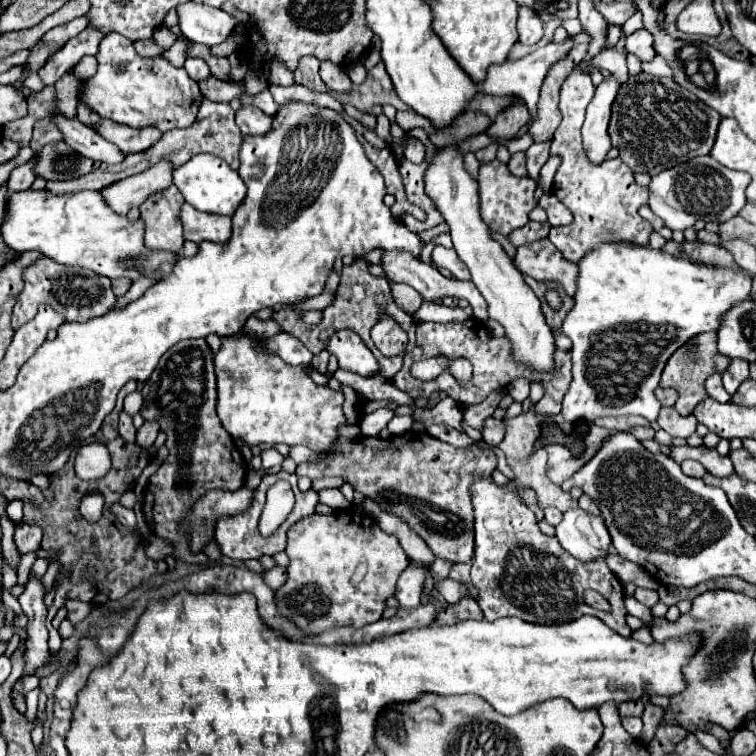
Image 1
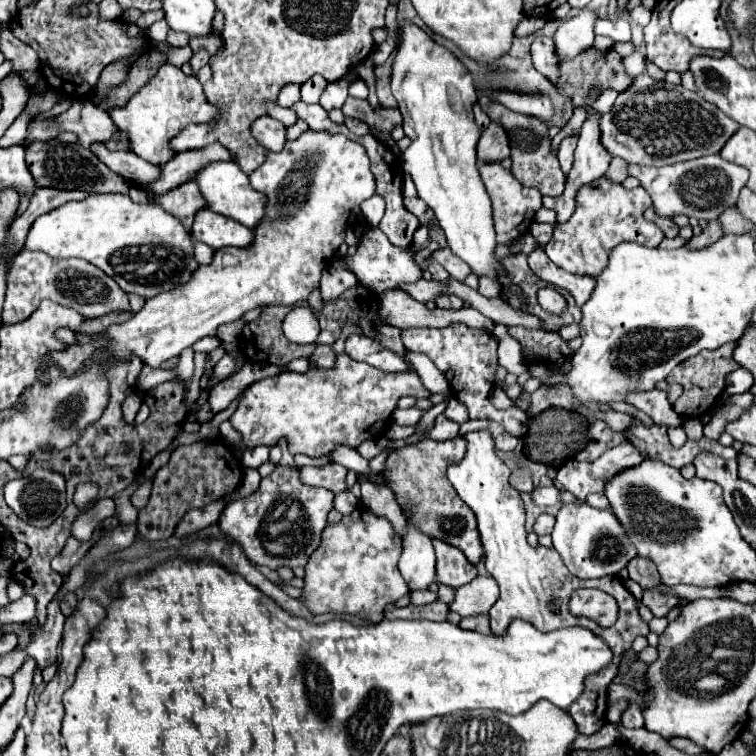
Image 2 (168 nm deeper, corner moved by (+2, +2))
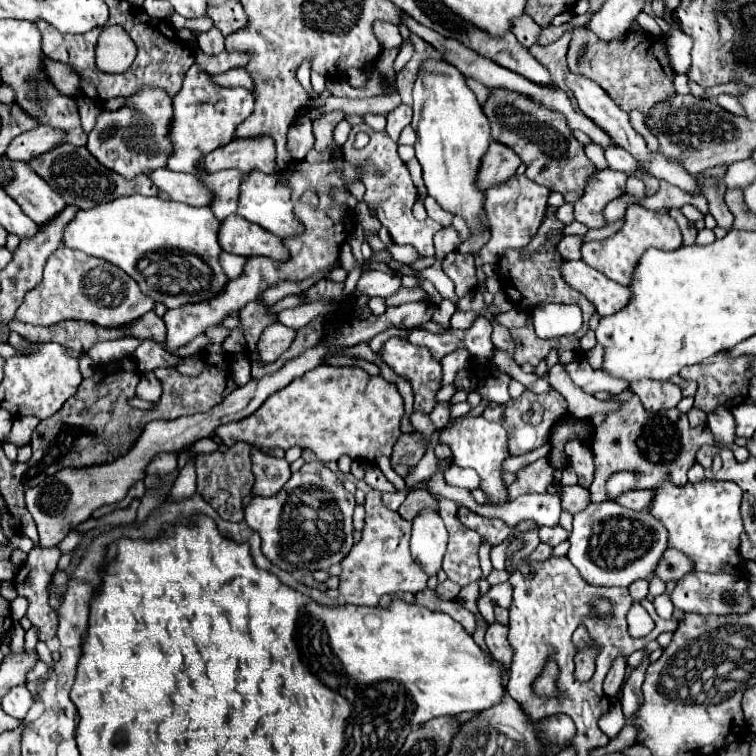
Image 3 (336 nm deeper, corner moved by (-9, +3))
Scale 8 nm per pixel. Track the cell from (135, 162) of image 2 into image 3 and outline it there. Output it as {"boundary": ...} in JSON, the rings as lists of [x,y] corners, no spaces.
{"boundary":[[[157,168],[157,170],[149,170],[147,176],[159,190],[167,192],[171,200],[187,202],[191,206],[205,206],[211,200],[211,192],[207,192],[201,180],[193,174],[175,172],[169,168]]]}

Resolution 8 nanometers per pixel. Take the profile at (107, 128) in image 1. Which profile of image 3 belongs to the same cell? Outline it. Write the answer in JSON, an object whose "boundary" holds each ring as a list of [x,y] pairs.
{"boundary":[[[41,124],[41,126],[33,128],[33,130],[27,130],[27,132],[19,134],[9,144],[9,148],[5,150],[5,154],[7,154],[9,160],[29,162],[31,158],[35,158],[35,156],[39,156],[39,154],[43,154],[43,152],[59,146],[65,136],[67,136],[65,130]]]}

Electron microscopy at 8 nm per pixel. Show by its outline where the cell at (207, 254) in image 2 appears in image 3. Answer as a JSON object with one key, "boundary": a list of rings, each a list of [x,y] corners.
{"boundary":[[[221,252],[219,254],[219,264],[223,268],[223,272],[231,278],[231,276],[239,276],[239,272],[243,272],[243,256],[235,256],[229,252]]]}

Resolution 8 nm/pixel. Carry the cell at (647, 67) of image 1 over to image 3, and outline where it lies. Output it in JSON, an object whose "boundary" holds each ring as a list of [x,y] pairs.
{"boundary":[[[719,94],[719,106],[725,108],[727,112],[731,112],[731,114],[743,116],[743,110],[739,108],[739,102],[733,96],[729,96],[729,94]]]}

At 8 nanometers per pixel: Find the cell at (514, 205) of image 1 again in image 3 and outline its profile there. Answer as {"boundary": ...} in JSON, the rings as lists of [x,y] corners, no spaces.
{"boundary":[[[525,174],[521,176],[511,176],[509,180],[501,184],[493,184],[487,190],[487,214],[491,216],[491,238],[489,242],[477,250],[475,264],[487,264],[487,262],[497,262],[505,250],[509,248],[525,248],[531,238],[537,234],[545,212],[547,212],[547,198],[549,198],[549,188],[543,188],[535,182],[531,182]]]}

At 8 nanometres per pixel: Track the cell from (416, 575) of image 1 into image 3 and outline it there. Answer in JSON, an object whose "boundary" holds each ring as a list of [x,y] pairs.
{"boundary":[[[423,510],[413,520],[411,556],[427,576],[437,576],[447,546],[447,530],[439,512]]]}

